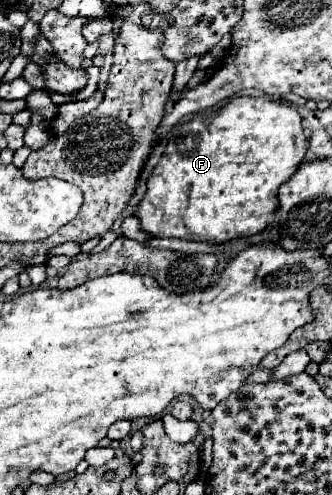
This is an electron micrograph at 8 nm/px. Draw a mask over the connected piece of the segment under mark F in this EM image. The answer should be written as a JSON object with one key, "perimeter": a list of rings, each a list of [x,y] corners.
{"perimeter":[[[233,97],[213,115],[197,115],[179,131],[169,135],[165,153],[157,163],[147,193],[139,203],[143,229],[153,237],[177,237],[185,241],[227,243],[237,237],[251,237],[273,223],[279,207],[279,187],[297,171],[305,159],[309,141],[301,127],[301,115],[295,107],[275,103],[265,97]]]}

